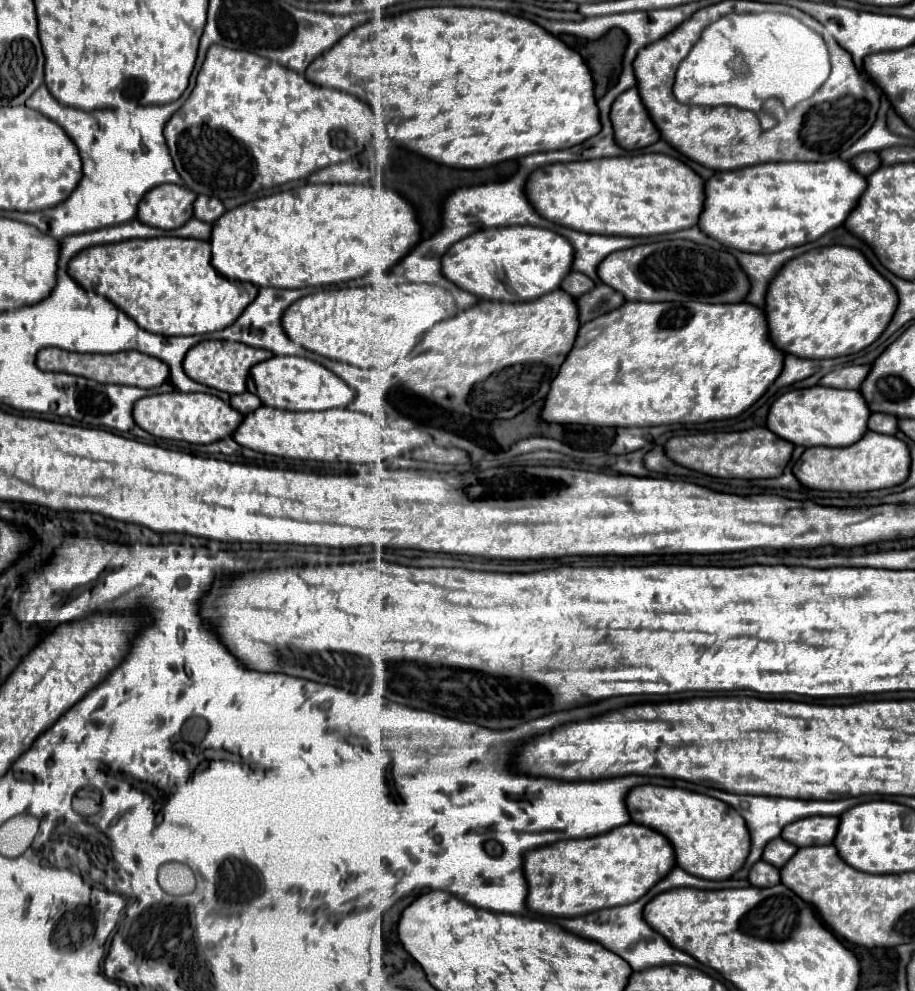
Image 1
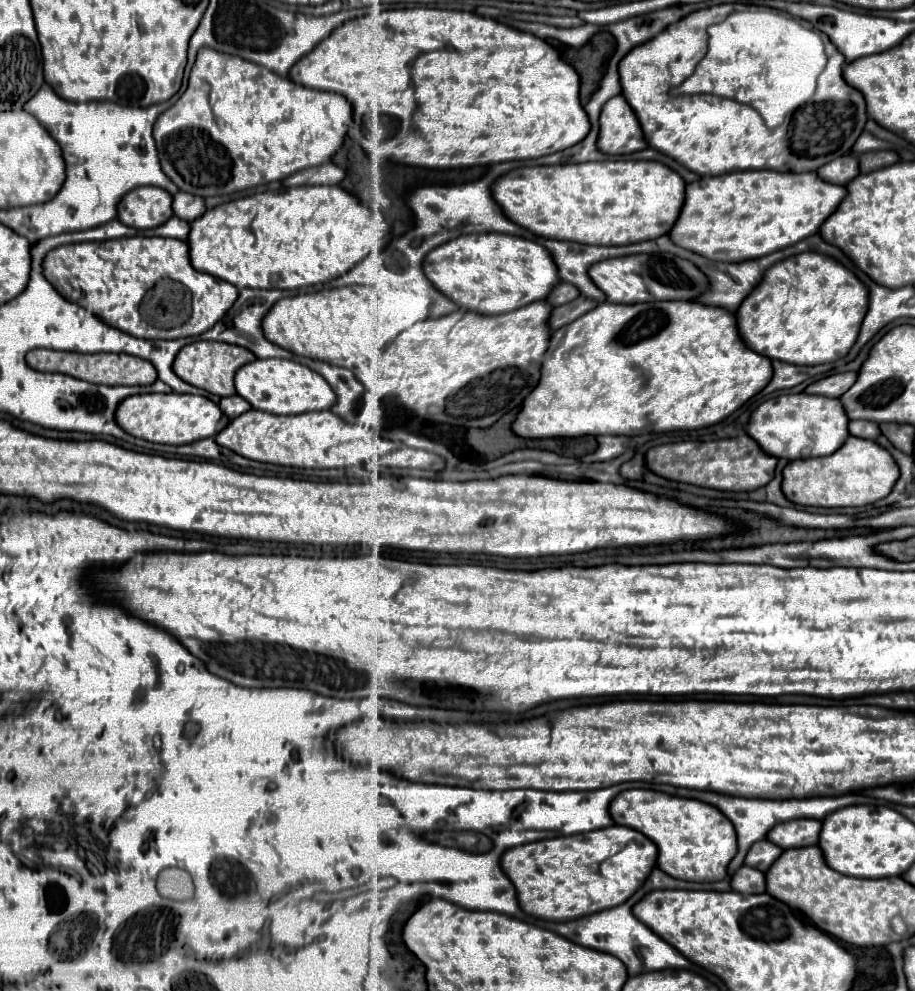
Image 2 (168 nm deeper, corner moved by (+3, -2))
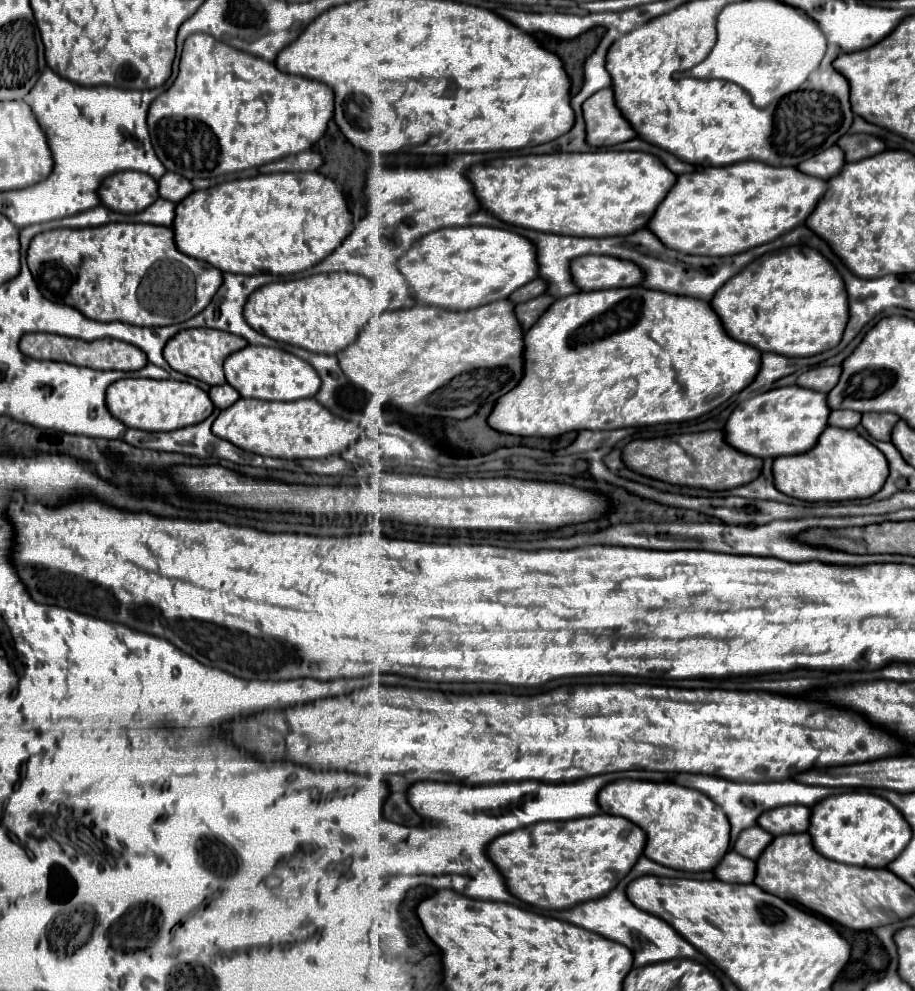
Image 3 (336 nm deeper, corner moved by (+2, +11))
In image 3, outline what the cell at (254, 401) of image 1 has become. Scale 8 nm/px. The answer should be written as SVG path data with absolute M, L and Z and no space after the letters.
M218 385L218 387L212 387L210 391L208 391L208 395L210 395L210 401L214 403L214 407L218 407L218 409L226 409L226 407L230 407L234 401L238 401L238 393L230 387L230 385Z

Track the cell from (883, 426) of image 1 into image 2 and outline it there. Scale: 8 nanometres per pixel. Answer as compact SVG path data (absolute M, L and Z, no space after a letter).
M861 420L849 422L849 432L857 438L867 438L867 440L875 440L877 436L881 436L879 426L875 422L861 422Z

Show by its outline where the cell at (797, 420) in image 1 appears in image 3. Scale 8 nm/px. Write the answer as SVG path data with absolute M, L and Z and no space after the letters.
M798 385L772 389L752 399L740 403L732 415L728 417L724 431L726 443L734 445L740 453L766 459L766 457L782 457L782 455L800 455L810 451L818 441L820 433L826 429L830 409L826 405L826 395L804 389Z

